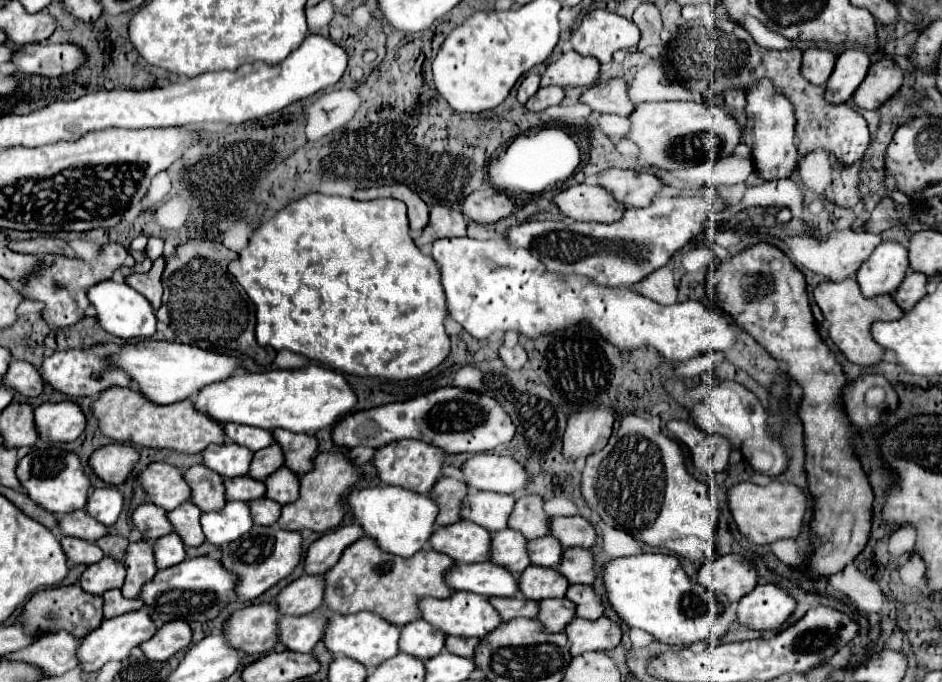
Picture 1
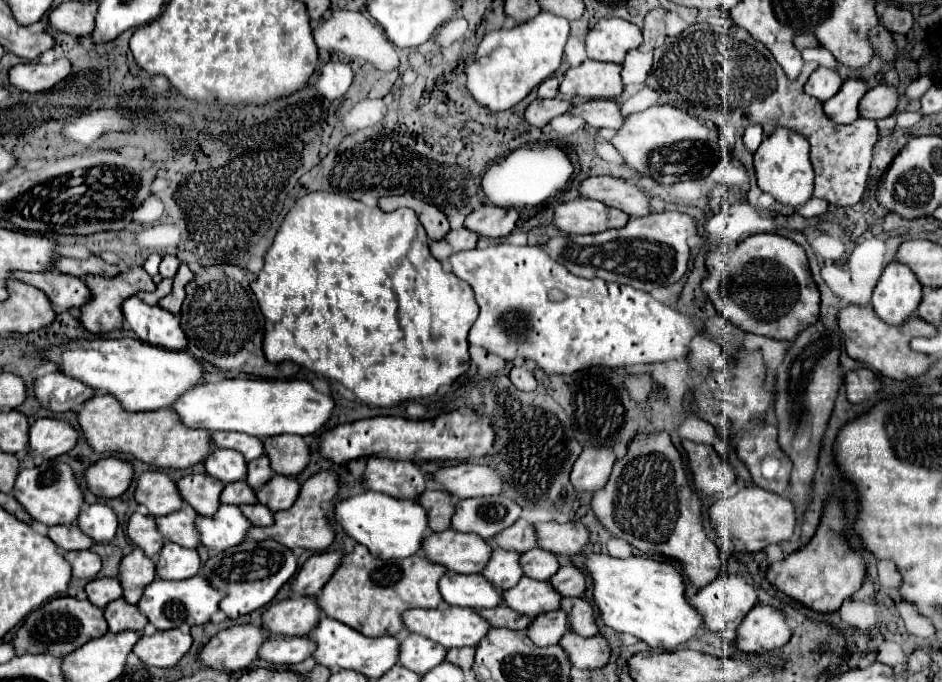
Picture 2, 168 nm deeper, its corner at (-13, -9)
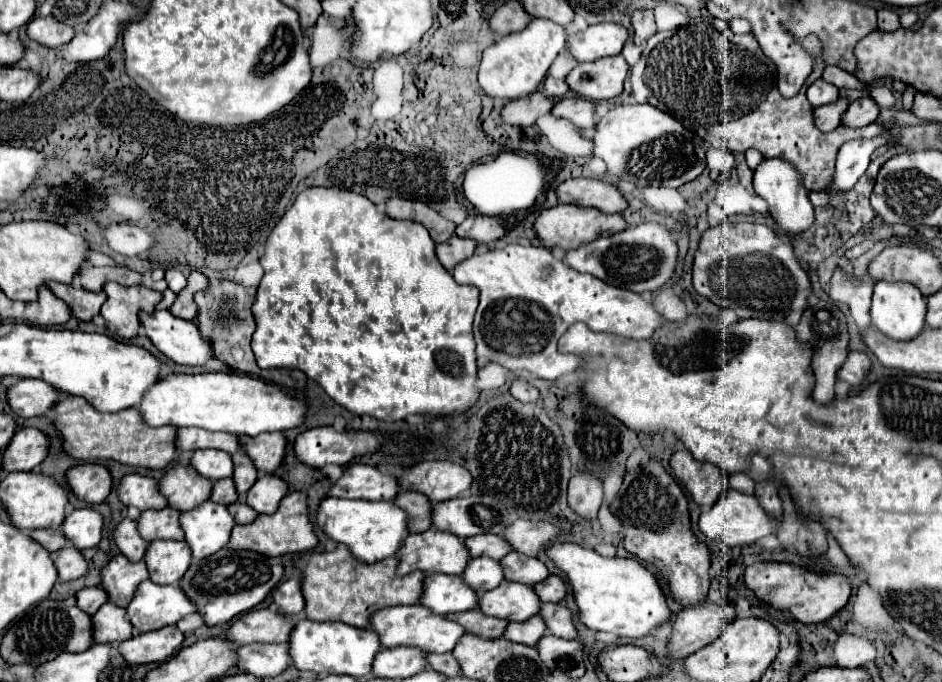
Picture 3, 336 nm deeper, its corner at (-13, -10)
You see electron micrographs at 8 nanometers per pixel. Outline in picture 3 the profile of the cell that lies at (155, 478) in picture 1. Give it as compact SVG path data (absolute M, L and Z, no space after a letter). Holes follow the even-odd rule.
M125 475L117 485L117 495L123 505L135 505L137 509L163 509L167 507L167 499L159 493L157 481L143 475Z

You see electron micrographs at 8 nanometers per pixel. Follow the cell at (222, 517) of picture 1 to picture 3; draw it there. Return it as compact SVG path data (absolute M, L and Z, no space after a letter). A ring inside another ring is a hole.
M203 501L195 511L181 513L179 525L185 531L185 543L189 545L193 559L203 559L229 543L235 521L225 505Z

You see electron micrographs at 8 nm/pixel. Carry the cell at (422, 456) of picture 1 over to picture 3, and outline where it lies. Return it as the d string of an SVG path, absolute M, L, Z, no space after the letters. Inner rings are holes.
M349 465L343 475L331 485L331 497L365 499L365 501L391 501L399 493L397 479L377 471L371 465Z

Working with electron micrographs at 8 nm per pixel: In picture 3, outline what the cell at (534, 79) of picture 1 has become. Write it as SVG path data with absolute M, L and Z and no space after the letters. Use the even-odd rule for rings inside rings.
M551 75L545 77L545 83L543 83L543 85L545 85L545 91L547 91L551 97L563 97L563 95L569 91L565 79L555 79L555 77L551 77Z

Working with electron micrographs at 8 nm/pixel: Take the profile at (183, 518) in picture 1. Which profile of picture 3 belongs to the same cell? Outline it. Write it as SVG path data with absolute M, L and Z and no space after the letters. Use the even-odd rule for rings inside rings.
M165 507L161 511L141 511L137 519L137 531L145 541L183 539L183 529L179 525L179 511L171 507Z

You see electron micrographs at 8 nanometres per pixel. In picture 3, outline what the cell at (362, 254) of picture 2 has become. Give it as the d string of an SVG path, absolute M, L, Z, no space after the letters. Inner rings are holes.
M307 187L303 189L295 203L285 211L283 219L273 227L265 241L263 255L259 263L265 271L261 285L257 289L257 301L253 305L253 315L257 321L257 331L253 335L253 353L261 369L299 369L309 379L317 381L325 393L355 415L371 415L381 421L403 421L407 415L461 415L469 411L477 399L477 363L475 363L475 341L473 341L473 315L479 303L479 289L471 285L459 285L451 273L439 263L435 255L435 243L429 231L415 221L395 221L385 213L379 213L375 205L359 193L345 189L325 189Z

